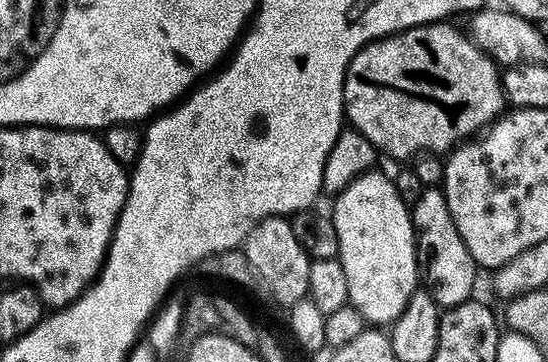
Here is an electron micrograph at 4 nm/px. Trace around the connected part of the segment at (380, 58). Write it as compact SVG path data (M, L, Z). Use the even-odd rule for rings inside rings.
M440 21L411 27L385 39L366 43L351 58L343 76L345 119L382 154L384 151L395 159L407 159L420 153L450 152L460 141L470 140L476 132L486 128L504 110L500 68L490 55L484 53L464 32L463 36L453 24L451 21Z

